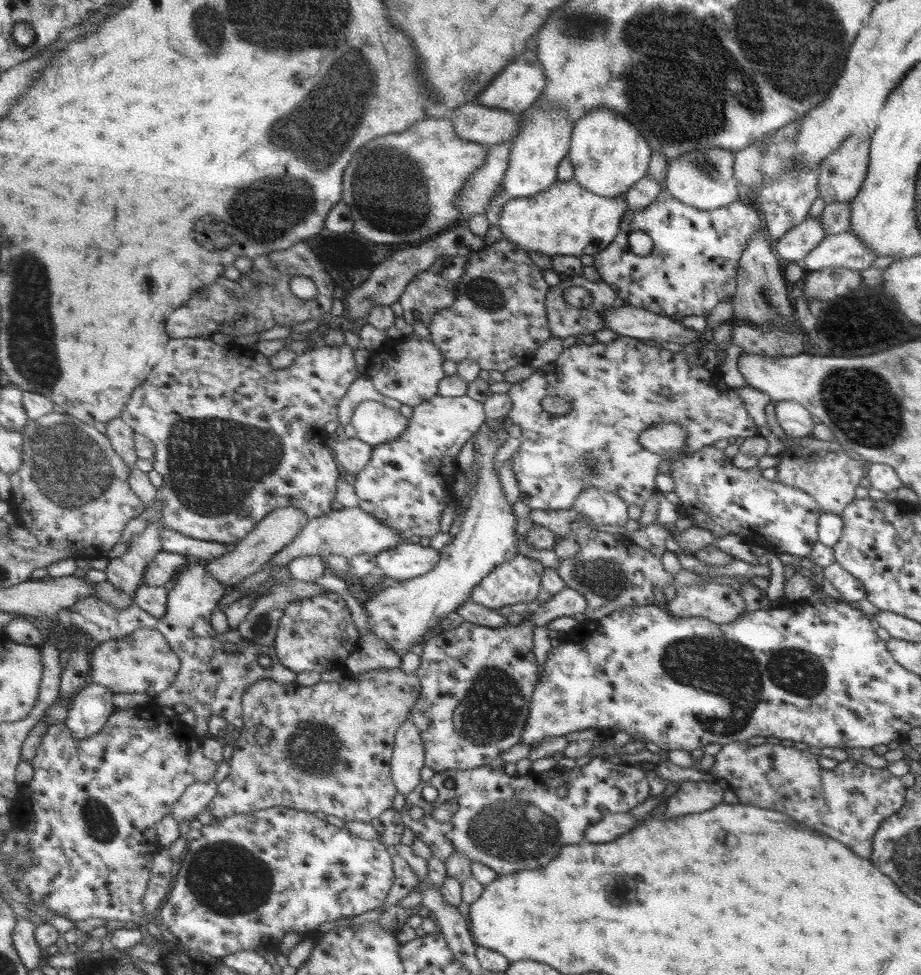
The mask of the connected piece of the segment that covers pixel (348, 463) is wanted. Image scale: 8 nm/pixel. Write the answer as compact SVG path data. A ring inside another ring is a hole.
M333 436L329 443L329 447L342 471L347 470L355 476L369 464L374 449L371 444L363 442L359 437L337 440Z

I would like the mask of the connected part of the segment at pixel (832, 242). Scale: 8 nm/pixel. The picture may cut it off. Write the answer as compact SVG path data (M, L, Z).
M849 230L824 236L803 259L804 271L823 269L863 270L876 258Z

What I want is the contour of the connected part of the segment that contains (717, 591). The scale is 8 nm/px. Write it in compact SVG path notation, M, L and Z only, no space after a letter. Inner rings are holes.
M703 582L681 586L675 594L668 604L672 614L677 617L701 617L726 625L737 620L745 608L743 598L731 585Z

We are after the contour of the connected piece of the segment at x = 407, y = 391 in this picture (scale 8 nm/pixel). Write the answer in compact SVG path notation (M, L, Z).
M412 335L385 342L379 351L372 353L365 372L383 396L415 408L439 394L439 383L447 376L443 371L443 360L442 351L435 342Z

